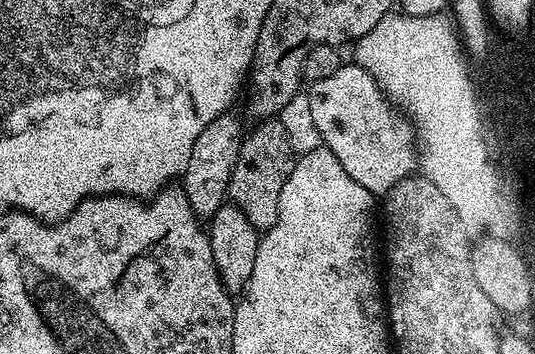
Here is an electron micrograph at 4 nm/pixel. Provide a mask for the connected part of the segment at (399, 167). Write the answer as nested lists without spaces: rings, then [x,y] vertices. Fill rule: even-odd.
[[[342,65],[332,77],[308,84],[307,94],[311,101],[311,121],[315,121],[315,129],[319,129],[322,144],[337,158],[339,165],[347,169],[347,177],[359,181],[359,185],[363,185],[363,189],[367,189],[370,195],[385,197],[401,179],[414,174],[415,137],[410,131],[410,122],[395,110],[393,104],[386,99],[385,92],[363,68]]]

